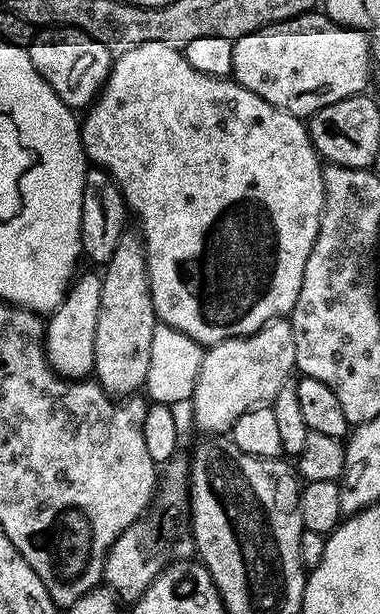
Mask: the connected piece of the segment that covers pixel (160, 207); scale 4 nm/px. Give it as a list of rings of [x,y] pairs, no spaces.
[[[147,41],[140,43],[134,47],[126,47],[114,58],[113,68],[109,70],[109,78],[106,79],[104,87],[101,88],[95,102],[88,108],[89,116],[83,119],[81,123],[81,145],[85,148],[86,156],[90,160],[93,159],[98,168],[102,171],[109,172],[109,176],[117,183],[117,188],[121,191],[121,196],[125,199],[126,208],[137,218],[139,234],[145,245],[145,260],[147,261],[147,269],[149,270],[149,292],[153,298],[153,308],[157,314],[158,320],[166,327],[174,327],[183,333],[187,333],[187,337],[191,337],[196,343],[202,345],[212,345],[222,343],[228,339],[235,337],[243,337],[255,333],[259,328],[265,327],[274,319],[292,316],[293,306],[299,297],[299,289],[303,285],[303,269],[307,265],[307,257],[311,253],[311,249],[317,240],[317,234],[321,228],[321,215],[325,211],[325,182],[321,176],[323,167],[319,162],[319,156],[315,148],[313,148],[313,140],[311,132],[304,122],[298,116],[287,113],[283,109],[279,109],[275,105],[271,105],[267,101],[263,101],[263,97],[259,97],[255,93],[251,93],[246,87],[241,87],[232,78],[226,77],[216,79],[210,75],[199,73],[185,59],[184,54],[178,48],[173,47],[170,43],[160,43],[159,41]]]

